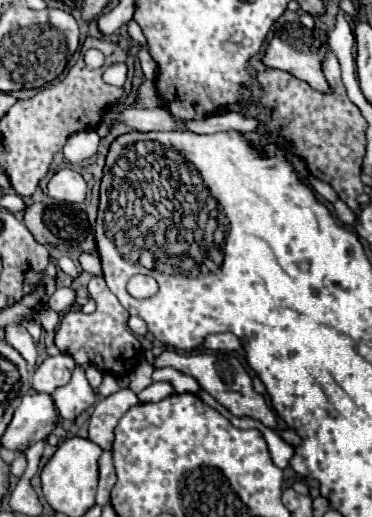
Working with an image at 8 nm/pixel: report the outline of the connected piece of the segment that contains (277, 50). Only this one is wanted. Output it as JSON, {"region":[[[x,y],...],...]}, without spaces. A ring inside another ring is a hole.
{"region":[[[289,22],[275,32],[275,36],[269,42],[267,52],[263,56],[263,62],[269,68],[285,70],[285,72],[309,82],[319,92],[331,92],[329,82],[323,74],[323,60],[325,60],[325,54],[327,54],[327,46],[329,46],[327,30],[323,30],[319,26],[315,30],[311,30],[311,28],[305,28],[301,22]]]}

